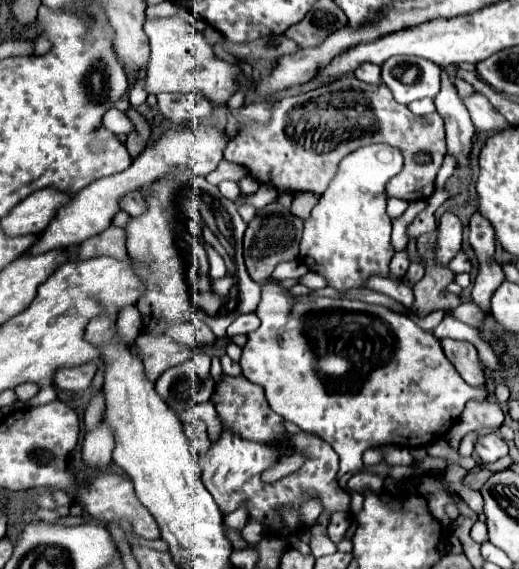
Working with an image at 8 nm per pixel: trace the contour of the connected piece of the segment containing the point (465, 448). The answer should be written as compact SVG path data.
M480 430L480 432L472 432L472 434L468 434L464 440L462 440L462 444L460 444L460 456L470 456L472 454L472 440L476 440L476 436L478 434L486 434L486 432L494 432L494 430Z

